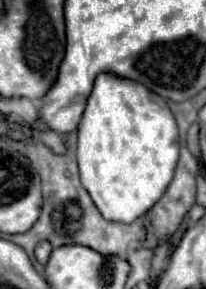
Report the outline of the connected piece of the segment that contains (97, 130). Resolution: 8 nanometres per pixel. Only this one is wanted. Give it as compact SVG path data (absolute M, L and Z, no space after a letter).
M99 74L79 124L77 162L81 184L91 200L113 222L135 222L171 184L179 160L179 132L167 102L143 84Z

